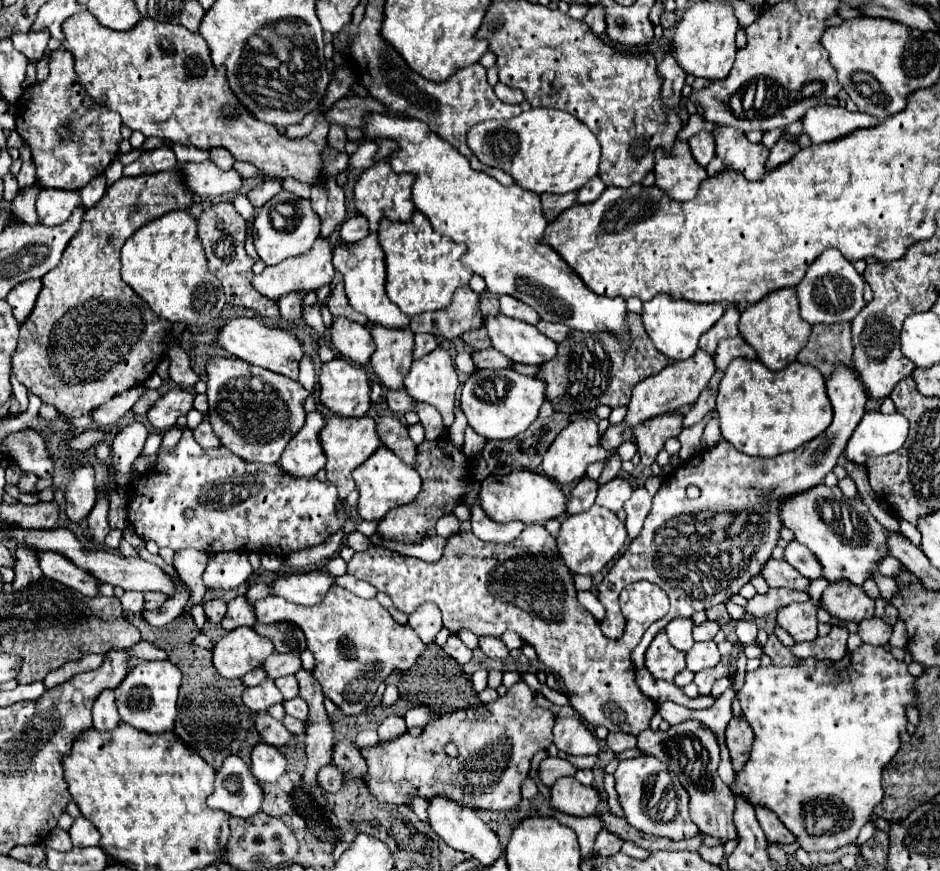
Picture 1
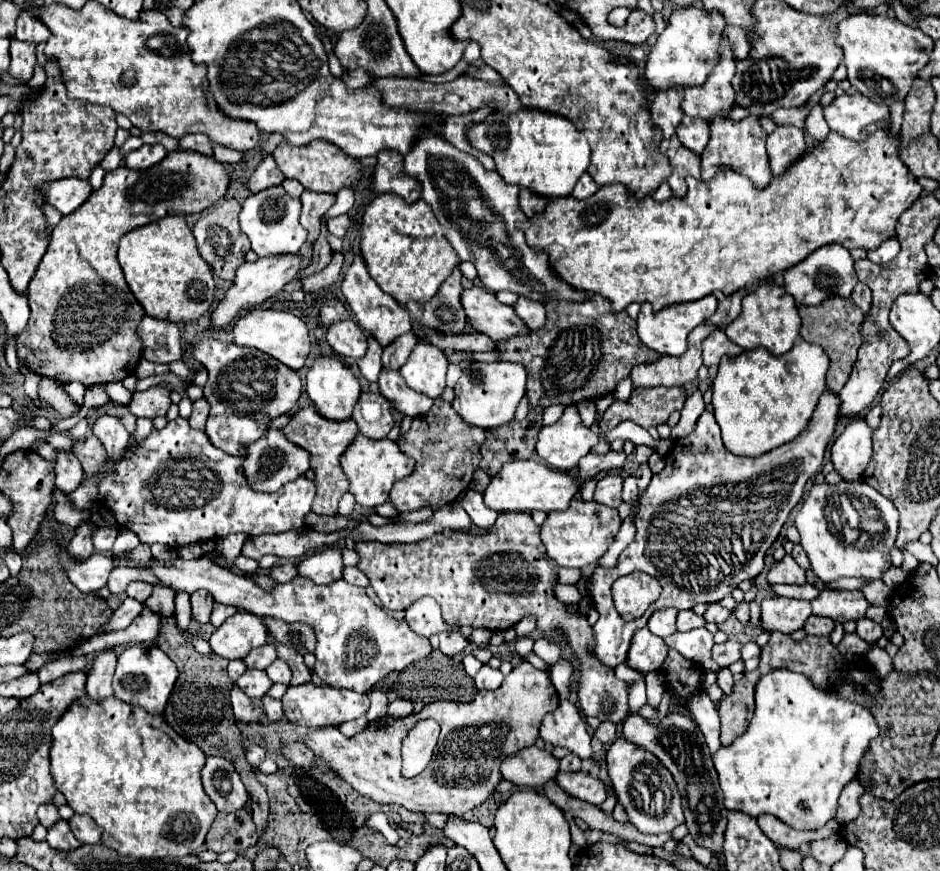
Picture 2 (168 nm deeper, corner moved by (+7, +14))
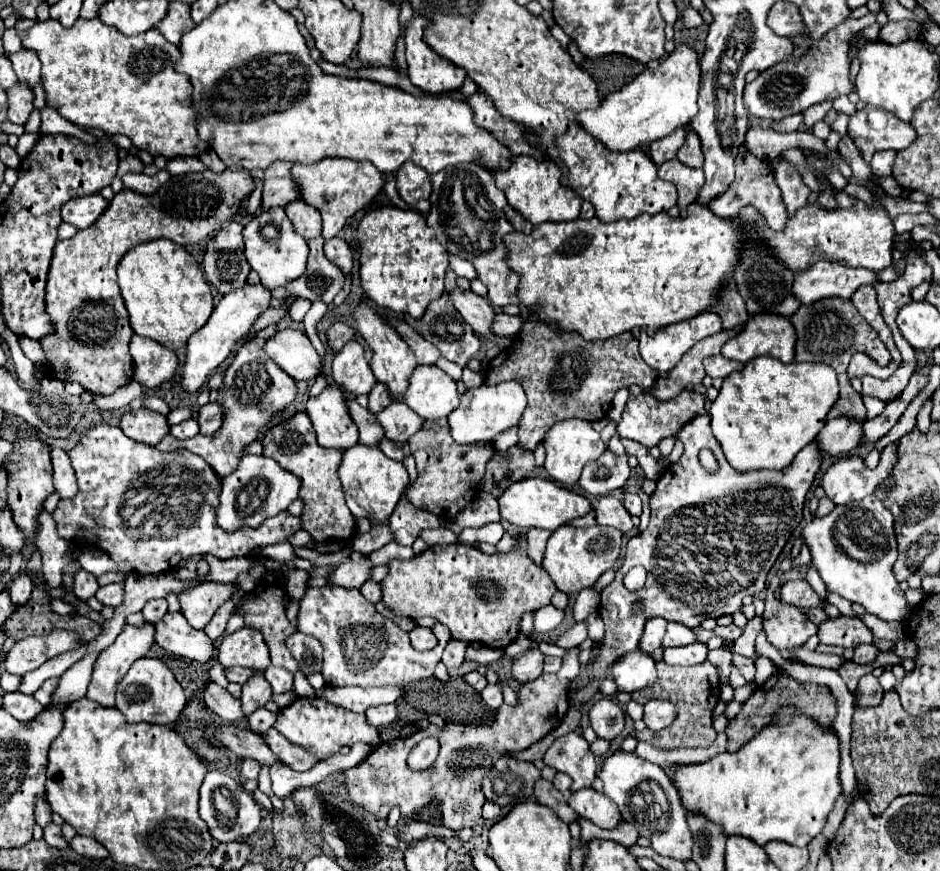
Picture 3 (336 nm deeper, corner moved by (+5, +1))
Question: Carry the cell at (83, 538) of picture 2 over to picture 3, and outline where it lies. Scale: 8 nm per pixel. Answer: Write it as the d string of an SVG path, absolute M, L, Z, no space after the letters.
M79 569L73 577L73 593L81 599L81 601L87 601L95 595L95 591L99 589L99 583L97 583L97 577Z

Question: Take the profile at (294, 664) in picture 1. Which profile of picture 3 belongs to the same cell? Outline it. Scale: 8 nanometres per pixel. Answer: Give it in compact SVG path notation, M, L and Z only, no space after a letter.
M229 667L225 673L227 673L227 679L229 681L235 681L235 683L241 683L243 685L255 671L253 669L247 669L247 667Z

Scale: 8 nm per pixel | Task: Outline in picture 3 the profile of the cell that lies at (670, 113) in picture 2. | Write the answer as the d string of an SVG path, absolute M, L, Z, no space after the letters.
M679 129L679 131L673 131L671 135L667 135L667 139L659 139L659 143L651 143L651 147L649 147L649 157L651 157L657 165L661 165L663 161L673 159L673 157L677 155L679 147L681 147L683 141L685 141L685 135L687 135L687 131L685 131L685 129Z

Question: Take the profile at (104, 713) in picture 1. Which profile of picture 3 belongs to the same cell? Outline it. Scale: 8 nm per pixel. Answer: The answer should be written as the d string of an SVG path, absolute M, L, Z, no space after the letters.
M145 623L143 627L133 627L133 625L125 625L125 629L121 631L121 635L115 639L115 643L111 647L107 647L95 661L95 667L93 667L93 679L89 683L89 689L87 689L87 699L99 703L99 705L105 705L105 707L111 707L115 705L115 691L117 691L117 685L119 681L123 679L123 675L127 673L127 669L131 667L131 663L139 657L145 657L149 647L153 645L153 625L151 623Z

